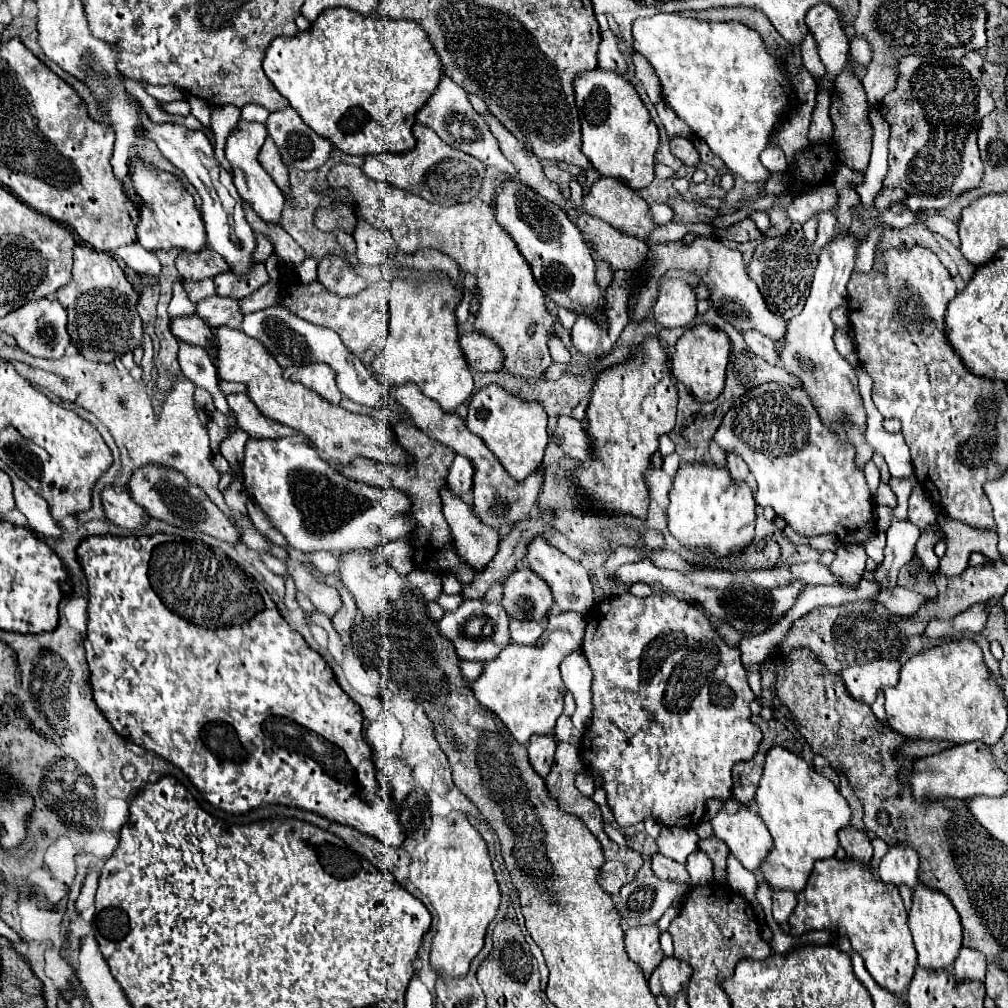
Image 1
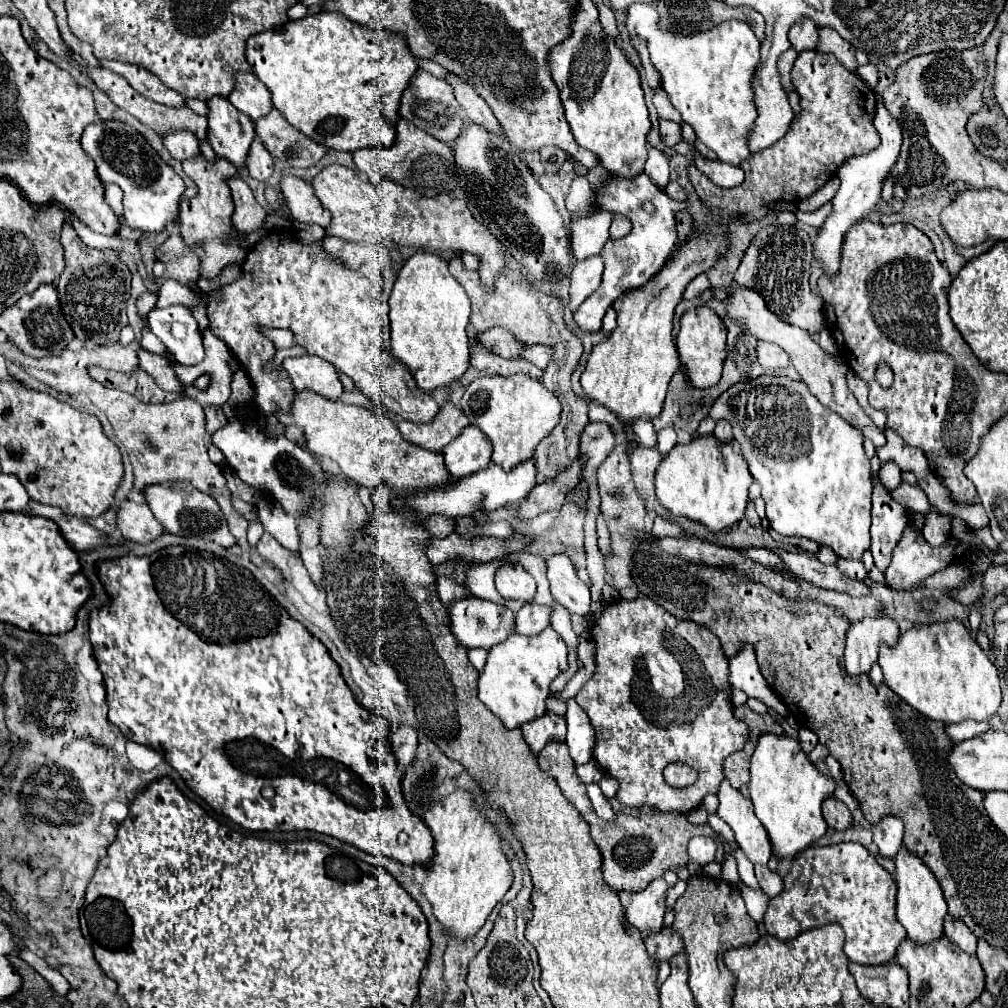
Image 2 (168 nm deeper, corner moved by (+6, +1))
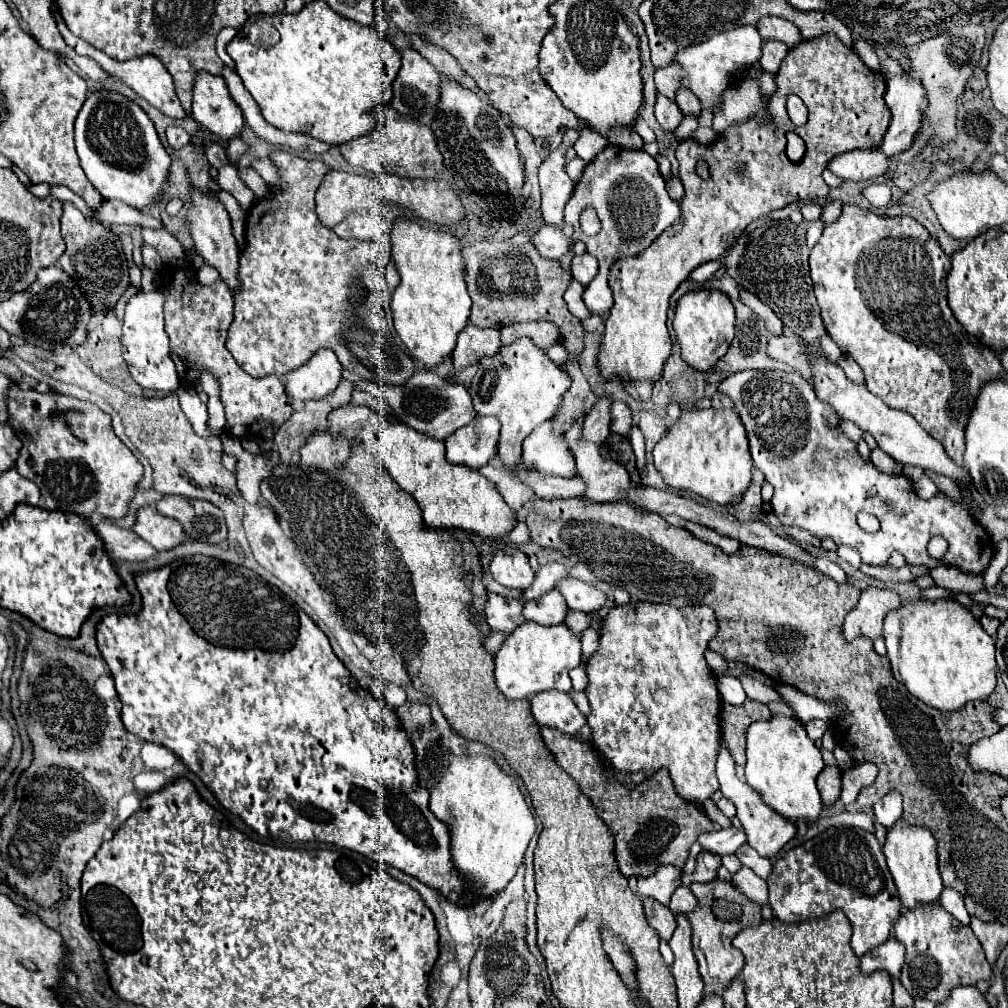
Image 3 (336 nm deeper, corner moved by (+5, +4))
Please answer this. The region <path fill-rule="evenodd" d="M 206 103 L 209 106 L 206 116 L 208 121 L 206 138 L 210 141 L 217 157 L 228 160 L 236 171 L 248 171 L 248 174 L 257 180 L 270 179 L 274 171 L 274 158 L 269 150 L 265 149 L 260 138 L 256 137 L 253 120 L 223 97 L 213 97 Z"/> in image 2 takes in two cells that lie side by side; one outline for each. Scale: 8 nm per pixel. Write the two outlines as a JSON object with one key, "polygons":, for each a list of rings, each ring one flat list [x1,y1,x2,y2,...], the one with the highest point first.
{"polygons":[[[213,97,206,103,209,106,206,138,215,154,228,160,236,171,245,170,251,144,256,138,253,120,223,97]],[[256,137,251,144,251,149,247,156,246,171,253,178,261,181,270,179,273,174,274,158,269,150,265,149,260,138]]]}

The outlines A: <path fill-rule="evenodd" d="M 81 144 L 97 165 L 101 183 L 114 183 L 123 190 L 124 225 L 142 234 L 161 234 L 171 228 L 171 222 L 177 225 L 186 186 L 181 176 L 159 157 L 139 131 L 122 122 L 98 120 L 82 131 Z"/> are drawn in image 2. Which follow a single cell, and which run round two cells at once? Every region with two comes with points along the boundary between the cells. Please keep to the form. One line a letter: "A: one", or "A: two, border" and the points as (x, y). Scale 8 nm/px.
A: one

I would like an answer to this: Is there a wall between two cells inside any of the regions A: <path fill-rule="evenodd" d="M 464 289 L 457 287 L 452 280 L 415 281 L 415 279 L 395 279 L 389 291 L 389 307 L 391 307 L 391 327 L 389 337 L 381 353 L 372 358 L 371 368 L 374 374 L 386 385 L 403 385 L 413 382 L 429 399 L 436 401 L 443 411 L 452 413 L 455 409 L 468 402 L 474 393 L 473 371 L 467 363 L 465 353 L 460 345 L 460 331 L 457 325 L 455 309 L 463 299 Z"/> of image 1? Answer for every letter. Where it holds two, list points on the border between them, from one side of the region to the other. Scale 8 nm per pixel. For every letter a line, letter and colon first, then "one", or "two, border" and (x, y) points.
A: one

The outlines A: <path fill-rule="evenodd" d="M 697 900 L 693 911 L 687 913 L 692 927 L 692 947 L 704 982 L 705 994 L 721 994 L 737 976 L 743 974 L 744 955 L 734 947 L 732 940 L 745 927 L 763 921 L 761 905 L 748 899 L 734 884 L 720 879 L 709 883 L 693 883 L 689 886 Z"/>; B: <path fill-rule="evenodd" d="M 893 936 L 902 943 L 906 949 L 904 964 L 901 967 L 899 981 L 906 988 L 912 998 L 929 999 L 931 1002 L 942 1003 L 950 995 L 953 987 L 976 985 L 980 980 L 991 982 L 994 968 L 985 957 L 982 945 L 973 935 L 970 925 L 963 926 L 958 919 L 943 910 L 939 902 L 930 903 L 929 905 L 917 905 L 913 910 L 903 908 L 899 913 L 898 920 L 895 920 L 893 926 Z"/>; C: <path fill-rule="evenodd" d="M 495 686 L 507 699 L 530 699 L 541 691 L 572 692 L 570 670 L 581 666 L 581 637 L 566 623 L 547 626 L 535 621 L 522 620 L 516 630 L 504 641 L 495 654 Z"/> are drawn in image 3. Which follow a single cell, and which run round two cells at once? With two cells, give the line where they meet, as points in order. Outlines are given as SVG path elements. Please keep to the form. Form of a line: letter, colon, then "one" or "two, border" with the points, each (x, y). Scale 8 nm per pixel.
A: one
B: one
C: one

